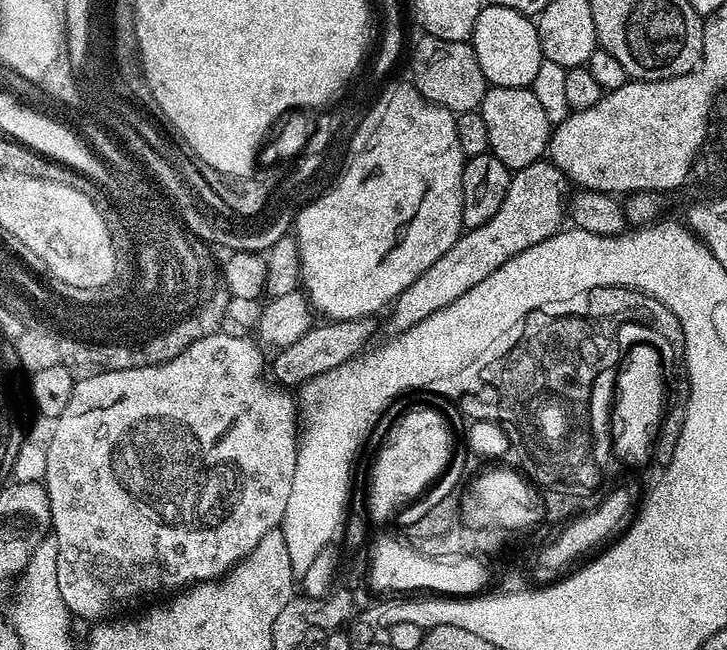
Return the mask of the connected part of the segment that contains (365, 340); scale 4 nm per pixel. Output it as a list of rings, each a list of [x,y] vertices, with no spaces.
[[[363,316],[349,320],[320,322],[324,324],[317,323],[306,334],[302,334],[302,338],[298,338],[298,342],[279,349],[273,355],[276,356],[273,360],[271,357],[270,372],[275,383],[281,386],[293,386],[292,384],[302,386],[315,376],[321,376],[338,366],[342,366],[347,360],[355,360],[368,345],[373,343],[371,340],[372,335],[376,332],[376,322],[371,316]]]

